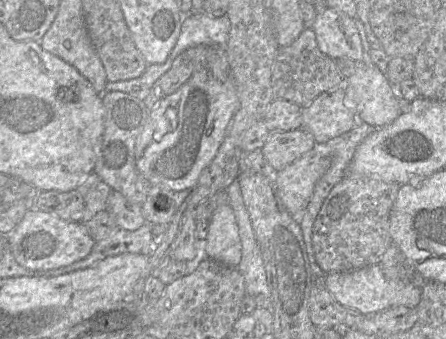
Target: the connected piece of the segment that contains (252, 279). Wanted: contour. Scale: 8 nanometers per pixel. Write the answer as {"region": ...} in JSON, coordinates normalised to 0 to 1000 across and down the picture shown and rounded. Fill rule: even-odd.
{"region":[[[527,528],[507,566],[529,640],[543,720],[543,755],[531,791],[547,817],[552,870],[572,876],[587,867],[603,888],[599,912],[610,917],[608,855],[599,829],[596,794],[565,676],[558,628],[545,593],[536,534]]]}

